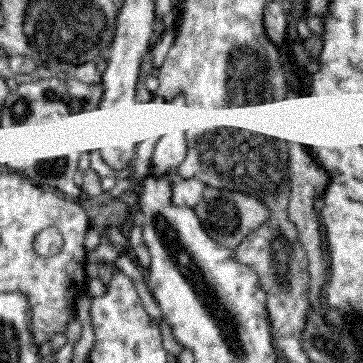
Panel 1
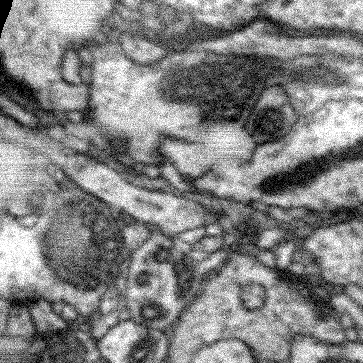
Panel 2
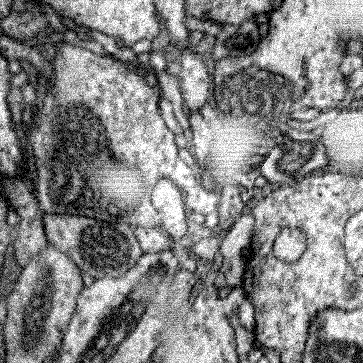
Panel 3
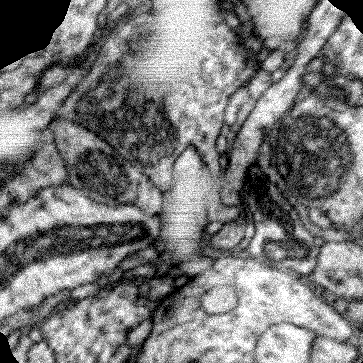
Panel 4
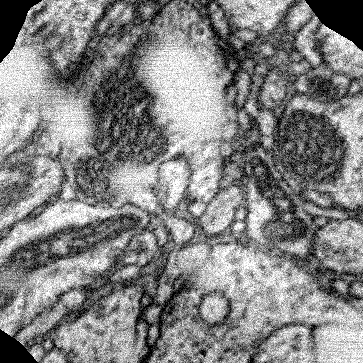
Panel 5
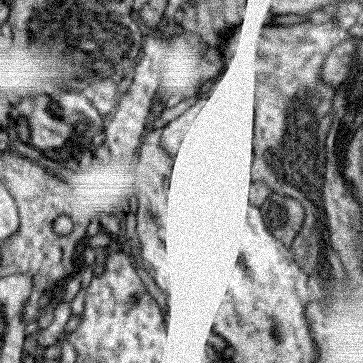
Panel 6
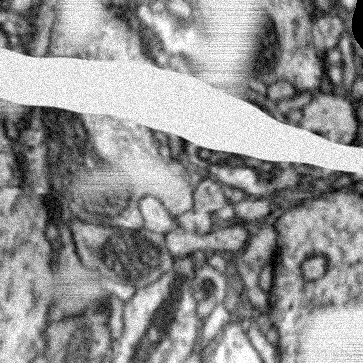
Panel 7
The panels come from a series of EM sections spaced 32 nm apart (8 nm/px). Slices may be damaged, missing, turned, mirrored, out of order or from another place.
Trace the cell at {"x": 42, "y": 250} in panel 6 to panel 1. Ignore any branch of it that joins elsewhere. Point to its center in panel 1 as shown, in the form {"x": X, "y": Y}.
{"x": 49, "y": 283}

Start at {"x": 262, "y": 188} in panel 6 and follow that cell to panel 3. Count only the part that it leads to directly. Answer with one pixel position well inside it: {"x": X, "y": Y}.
{"x": 152, "y": 241}

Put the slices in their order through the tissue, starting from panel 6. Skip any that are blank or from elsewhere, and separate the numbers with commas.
6, 2, 1, 4, 3, 5, 7

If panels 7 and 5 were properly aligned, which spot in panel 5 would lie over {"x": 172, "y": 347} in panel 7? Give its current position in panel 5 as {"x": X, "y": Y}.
{"x": 68, "y": 269}

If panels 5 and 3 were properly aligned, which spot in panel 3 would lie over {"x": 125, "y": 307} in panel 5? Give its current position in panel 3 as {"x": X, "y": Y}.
{"x": 205, "y": 314}

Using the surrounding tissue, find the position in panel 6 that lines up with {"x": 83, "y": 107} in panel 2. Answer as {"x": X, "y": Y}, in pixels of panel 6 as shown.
{"x": 229, "y": 21}

